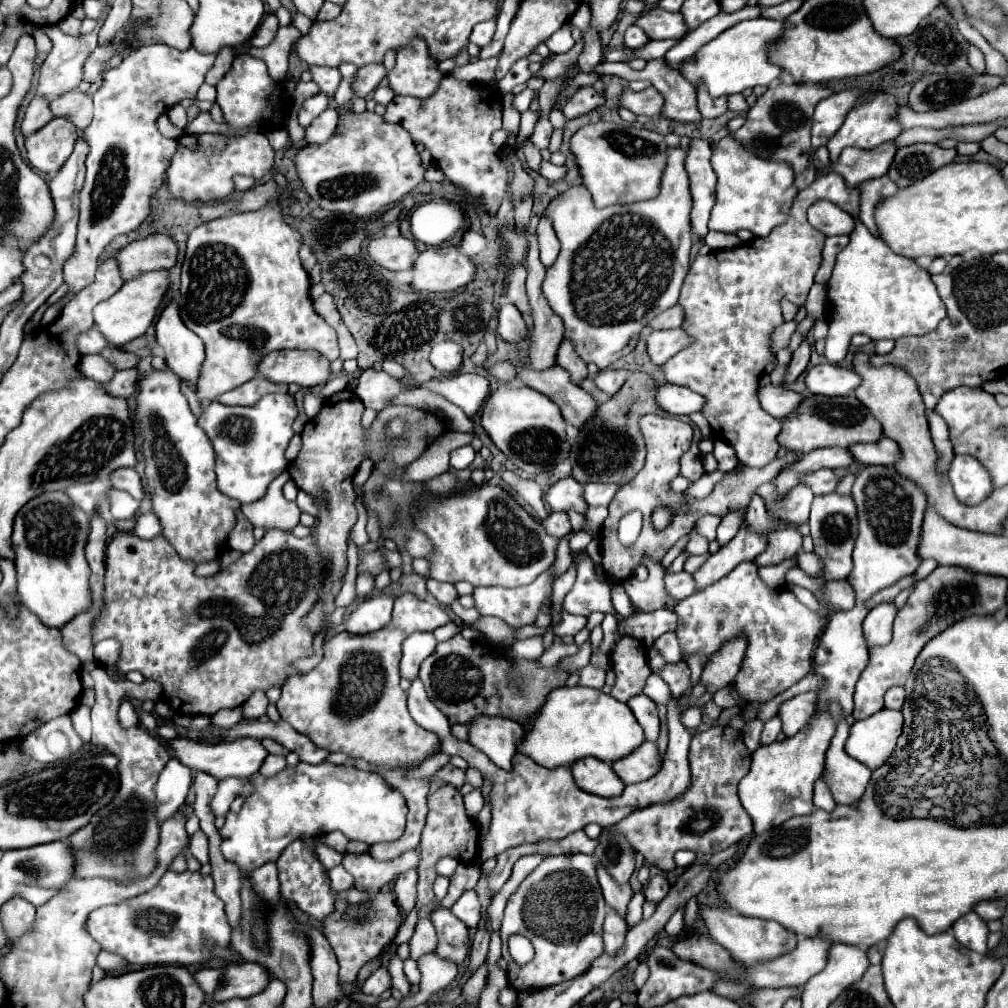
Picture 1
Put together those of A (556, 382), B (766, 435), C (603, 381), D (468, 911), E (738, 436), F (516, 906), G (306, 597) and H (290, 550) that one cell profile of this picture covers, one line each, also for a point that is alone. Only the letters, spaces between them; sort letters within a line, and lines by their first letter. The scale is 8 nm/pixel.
A
B E
C
D
F
G H

